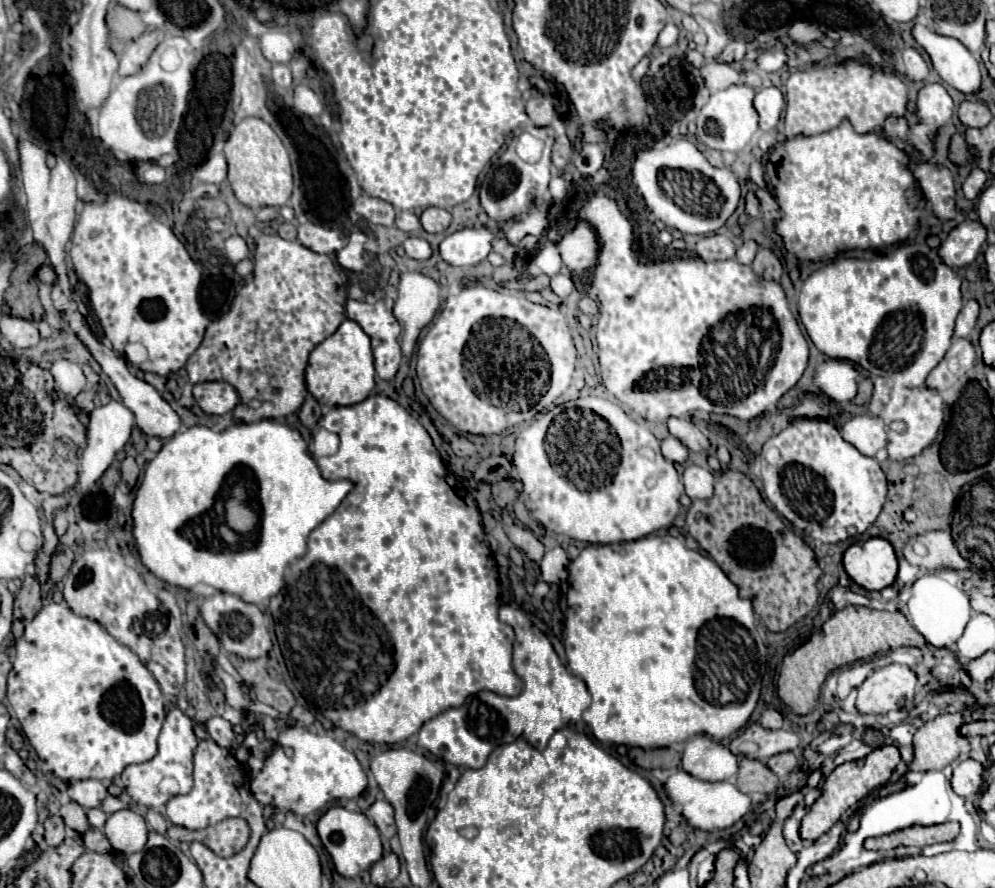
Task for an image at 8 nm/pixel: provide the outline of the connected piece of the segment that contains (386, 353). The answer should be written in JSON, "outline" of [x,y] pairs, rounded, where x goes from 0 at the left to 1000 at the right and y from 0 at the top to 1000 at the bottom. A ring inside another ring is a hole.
{"outline":[[[386,383],[376,392],[376,410],[384,428],[394,428],[400,419],[402,408],[404,408],[404,396],[398,383]]]}

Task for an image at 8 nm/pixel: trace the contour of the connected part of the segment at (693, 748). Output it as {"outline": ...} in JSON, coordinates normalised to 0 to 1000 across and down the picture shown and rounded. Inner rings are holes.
{"outline":[[[706,827],[689,836],[685,865],[704,878],[732,878],[742,869],[742,854],[724,836]]]}

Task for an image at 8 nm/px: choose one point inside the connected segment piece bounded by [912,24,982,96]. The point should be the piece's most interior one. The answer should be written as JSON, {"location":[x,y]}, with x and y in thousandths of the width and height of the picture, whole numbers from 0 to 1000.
{"location":[961,73]}

